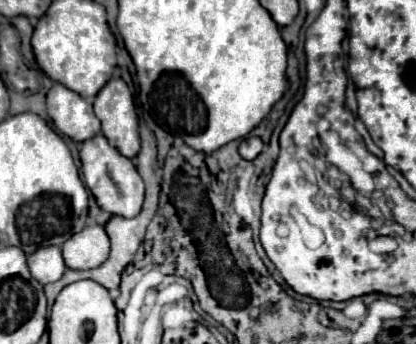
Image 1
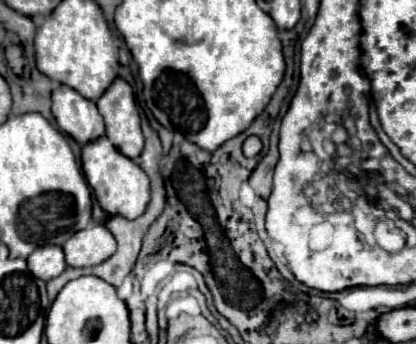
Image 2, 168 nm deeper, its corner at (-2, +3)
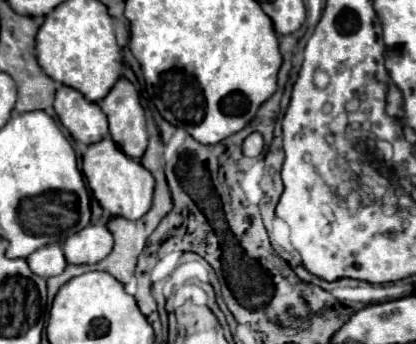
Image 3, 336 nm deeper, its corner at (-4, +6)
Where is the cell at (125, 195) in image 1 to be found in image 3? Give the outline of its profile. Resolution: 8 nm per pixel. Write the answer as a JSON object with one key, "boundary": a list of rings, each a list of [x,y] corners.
{"boundary":[[[103,138],[101,142],[95,142],[87,148],[87,152],[83,154],[83,174],[97,202],[111,216],[139,220],[151,208],[153,188],[155,188],[155,180],[151,172],[145,170],[141,162],[125,156],[111,138]]]}

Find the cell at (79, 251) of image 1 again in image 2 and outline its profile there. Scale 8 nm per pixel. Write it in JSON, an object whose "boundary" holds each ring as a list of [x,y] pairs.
{"boundary":[[[93,223],[83,231],[77,231],[63,245],[65,261],[71,267],[93,267],[97,263],[103,263],[109,259],[109,255],[113,255],[115,249],[117,243],[113,235],[101,223]]]}

